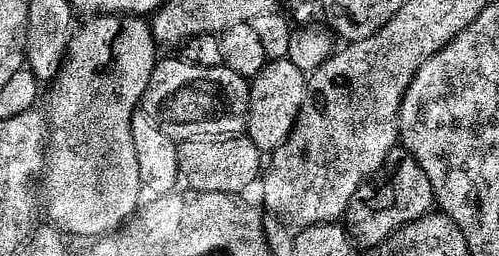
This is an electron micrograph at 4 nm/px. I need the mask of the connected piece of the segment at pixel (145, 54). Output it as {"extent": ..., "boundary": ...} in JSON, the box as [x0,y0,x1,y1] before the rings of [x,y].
{"extent":[45,16,157,240],"boundary":[[[95,16],[88,26],[78,27],[77,38],[84,42],[91,50],[68,49],[67,57],[63,63],[63,69],[59,71],[59,77],[53,83],[55,91],[51,94],[51,114],[49,110],[49,122],[53,129],[49,134],[49,153],[45,159],[45,182],[47,178],[47,214],[52,223],[68,235],[76,234],[79,238],[91,238],[98,240],[116,230],[135,213],[140,205],[139,194],[144,193],[143,181],[141,180],[141,168],[137,162],[137,148],[135,147],[135,134],[131,130],[131,121],[136,110],[140,109],[144,101],[147,85],[151,82],[151,77],[157,65],[157,57],[151,50],[143,50],[146,46],[153,46],[155,32],[152,23],[143,16]]]}

